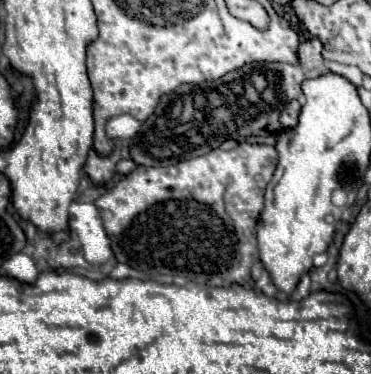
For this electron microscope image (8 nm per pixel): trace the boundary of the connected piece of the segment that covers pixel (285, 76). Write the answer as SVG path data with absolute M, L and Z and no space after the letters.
M312 38L300 46L300 64L254 62L220 80L202 84L182 84L172 94L160 98L154 114L144 122L136 138L130 142L130 160L140 166L174 166L188 158L204 156L218 148L224 140L244 140L248 136L270 136L282 130L278 118L284 104L298 100L300 84L306 78L326 74L322 58L322 42Z

